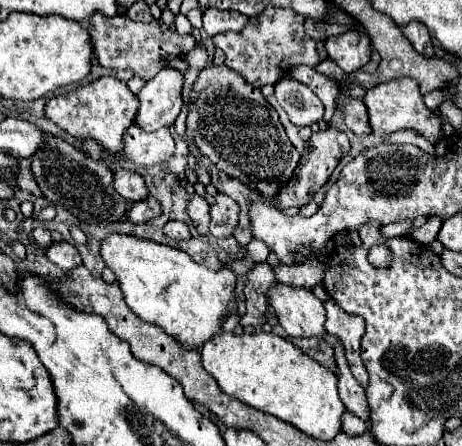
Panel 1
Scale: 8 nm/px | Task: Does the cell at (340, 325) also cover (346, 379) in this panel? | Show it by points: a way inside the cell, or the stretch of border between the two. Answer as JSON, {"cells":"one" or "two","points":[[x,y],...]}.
{"cells":"two","points":[[326,335],[335,337],[340,342],[355,380],[365,389]]}

